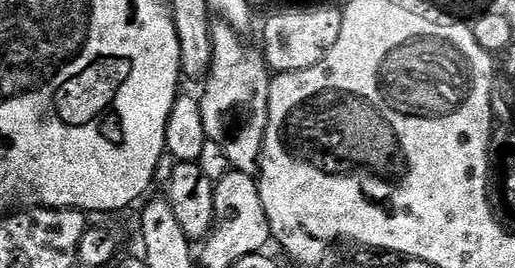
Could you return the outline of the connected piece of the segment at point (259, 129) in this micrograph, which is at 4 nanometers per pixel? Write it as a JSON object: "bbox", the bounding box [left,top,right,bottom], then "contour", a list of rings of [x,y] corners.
{"bbox":[198,22,273,176],"contour":[[[216,22],[211,28],[211,40],[213,41],[213,61],[211,62],[211,74],[202,84],[203,95],[198,96],[201,109],[201,121],[205,125],[205,133],[208,139],[217,141],[221,149],[225,149],[225,157],[229,157],[234,170],[246,175],[258,176],[259,161],[263,158],[263,142],[265,141],[265,129],[267,128],[267,110],[269,109],[269,89],[273,72],[267,65],[267,58],[263,56],[258,46],[250,47],[244,36],[234,31],[228,23]]]}

